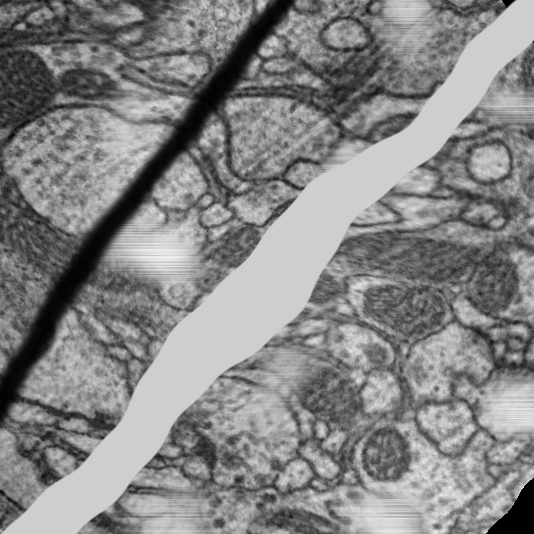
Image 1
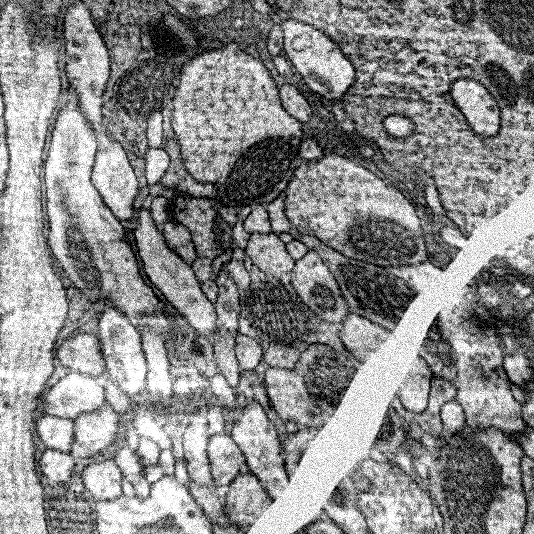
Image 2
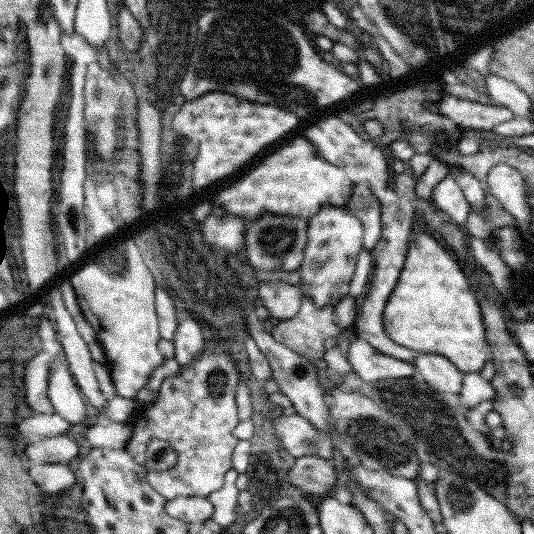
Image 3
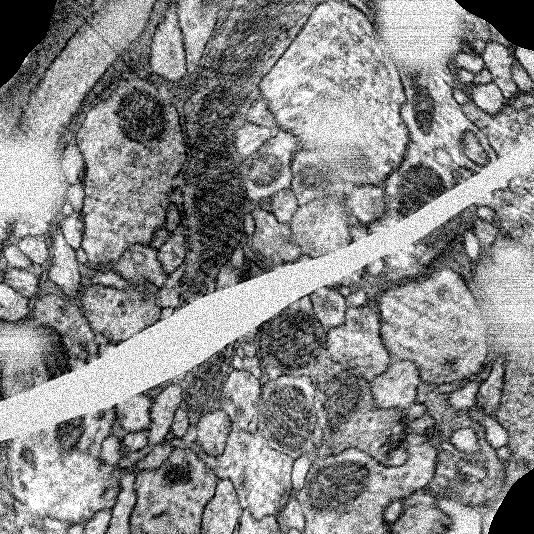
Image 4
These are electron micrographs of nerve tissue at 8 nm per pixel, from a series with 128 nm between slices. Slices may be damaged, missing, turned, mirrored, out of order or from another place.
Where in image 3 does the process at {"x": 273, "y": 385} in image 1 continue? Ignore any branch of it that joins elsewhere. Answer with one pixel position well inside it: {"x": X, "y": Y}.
{"x": 244, "y": 395}

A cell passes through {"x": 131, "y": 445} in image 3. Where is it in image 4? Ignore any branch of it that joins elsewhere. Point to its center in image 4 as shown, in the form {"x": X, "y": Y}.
{"x": 122, "y": 316}

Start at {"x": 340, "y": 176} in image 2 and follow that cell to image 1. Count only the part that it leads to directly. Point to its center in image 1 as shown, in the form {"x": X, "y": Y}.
{"x": 266, "y": 137}

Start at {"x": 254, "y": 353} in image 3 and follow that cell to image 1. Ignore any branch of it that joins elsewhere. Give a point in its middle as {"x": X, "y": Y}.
{"x": 179, "y": 291}

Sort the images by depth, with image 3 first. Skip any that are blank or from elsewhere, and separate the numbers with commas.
3, 1, 4, 2

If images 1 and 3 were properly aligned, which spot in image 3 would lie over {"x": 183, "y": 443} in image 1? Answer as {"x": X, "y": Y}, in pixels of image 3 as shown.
{"x": 145, "y": 408}

